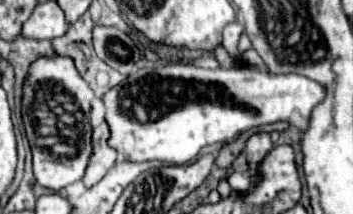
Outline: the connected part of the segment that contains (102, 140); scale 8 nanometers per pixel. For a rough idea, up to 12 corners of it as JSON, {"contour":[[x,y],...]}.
{"contour":[[108,127],[92,131],[92,155],[82,177],[96,185],[116,163],[108,145]]}

